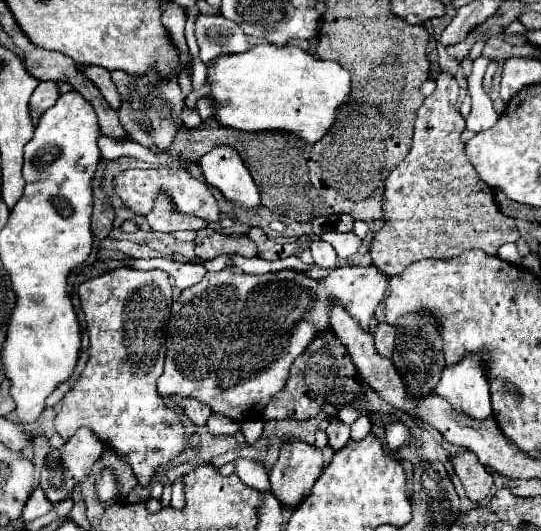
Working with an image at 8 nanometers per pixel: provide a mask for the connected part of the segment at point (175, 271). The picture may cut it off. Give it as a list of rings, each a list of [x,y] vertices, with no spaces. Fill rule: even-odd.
[[[126,258],[123,262],[129,267],[142,271],[153,269],[165,270],[170,274],[170,278],[174,280],[174,284],[180,290],[186,290],[186,288],[198,284],[204,278],[204,274],[206,274],[206,268],[202,264],[196,264],[196,262],[178,262],[166,258]]]

